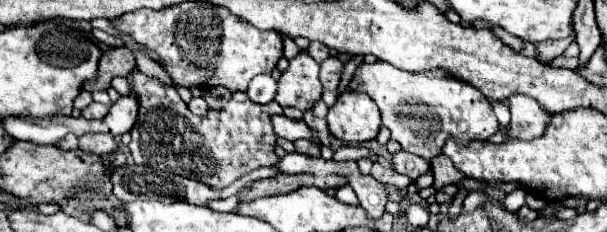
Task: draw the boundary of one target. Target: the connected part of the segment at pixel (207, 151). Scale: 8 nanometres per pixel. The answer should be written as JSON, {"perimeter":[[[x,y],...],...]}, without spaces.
{"perimeter":[[[138,68],[132,72],[132,92],[140,104],[138,120],[130,130],[132,142],[128,146],[136,164],[194,178],[212,188],[226,188],[250,170],[278,162],[278,156],[274,154],[276,134],[270,116],[282,114],[282,106],[274,100],[266,106],[258,106],[256,102],[250,102],[246,92],[234,92],[226,108],[210,110],[200,118],[188,110],[172,84],[146,76]]]}

